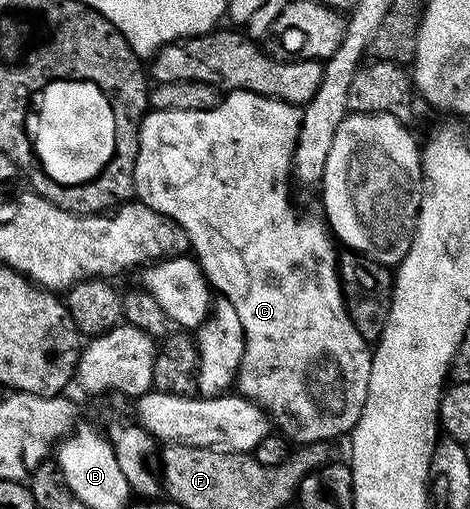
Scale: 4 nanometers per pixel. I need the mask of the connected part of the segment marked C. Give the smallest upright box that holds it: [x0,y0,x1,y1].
[134,89,372,443]

